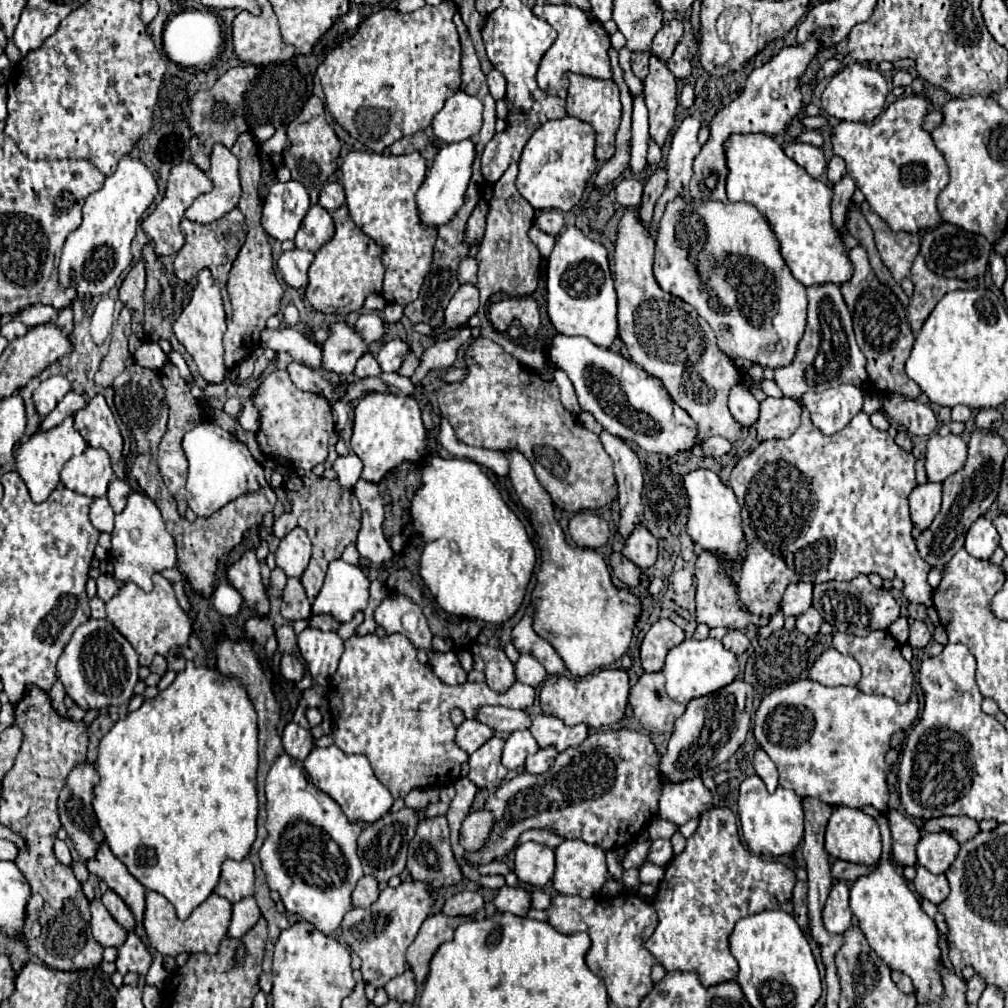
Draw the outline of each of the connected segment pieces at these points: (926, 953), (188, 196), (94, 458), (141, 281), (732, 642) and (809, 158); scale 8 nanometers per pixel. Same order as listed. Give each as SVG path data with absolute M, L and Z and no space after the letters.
M883 862L851 884L849 904L853 916L859 920L859 928L863 930L869 946L877 952L877 956L883 958L889 968L911 976L917 1002L923 1004L939 1000L943 982L939 976L941 952L937 946L937 926L923 912L915 894L907 888L907 880L899 876L889 862Z
M181 162L177 166L171 168L169 172L169 180L167 180L167 192L163 196L163 200L157 204L157 208L141 222L141 228L147 236L151 236L151 240L155 242L155 252L159 256L169 256L169 254L177 254L183 246L183 234L181 234L181 228L179 228L179 222L185 214L185 210L191 206L191 202L209 192L213 188L211 180L207 178L205 172L201 172L193 162Z
M87 448L83 454L73 456L61 470L61 482L79 494L97 498L107 494L113 480L109 454L101 448Z
M137 262L129 270L119 288L119 300L131 312L143 310L143 290L145 290L145 262Z
M729 630L729 634L721 640L723 642L723 646L727 648L727 650L731 650L733 654L743 654L747 648L749 648L749 640L747 640L747 636L743 634L743 632L739 632L739 630Z
M789 144L785 148L785 154L795 160L799 166L803 166L807 170L807 174L811 178L819 178L823 172L825 172L825 156L823 152L817 148L817 146L811 146L811 144Z

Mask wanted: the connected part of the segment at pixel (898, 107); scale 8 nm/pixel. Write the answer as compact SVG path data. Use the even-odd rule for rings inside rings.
M911 94L891 102L873 124L839 122L831 128L835 156L845 160L847 174L865 194L871 210L895 232L903 230L917 234L923 226L941 224L935 202L949 182L949 170L931 134L923 130L929 104L931 100L927 96Z

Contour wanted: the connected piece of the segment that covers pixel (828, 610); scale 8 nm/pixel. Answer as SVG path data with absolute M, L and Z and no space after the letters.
M857 576L851 582L825 582L825 584L815 584L813 588L813 606L821 612L823 620L835 626L839 632L853 634L853 636L867 636L873 630L887 630L897 618L899 618L899 604L895 598L885 590L885 588L875 588L867 576Z

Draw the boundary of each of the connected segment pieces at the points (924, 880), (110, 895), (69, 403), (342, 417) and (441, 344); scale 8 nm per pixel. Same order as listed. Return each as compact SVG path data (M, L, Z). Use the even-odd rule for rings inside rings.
M917 866L917 878L913 884L915 890L933 904L941 904L949 896L949 882L945 874L931 874L923 866Z
M107 890L103 896L101 896L101 902L105 904L105 908L109 910L109 914L127 930L131 932L135 928L135 918L131 914L131 910L127 908L127 904L113 892L113 890Z
M69 392L69 394L57 404L57 408L55 408L53 412L49 412L49 414L43 418L43 422L39 424L39 432L45 432L45 430L55 428L55 426L61 424L67 416L71 416L71 414L75 414L77 410L85 408L85 404L87 404L87 402L83 400L81 394Z
M343 402L333 404L333 418L335 418L337 428L345 428L345 422L347 422L347 408L345 408Z
M465 326L457 336L449 338L449 340L435 340L421 356L419 366L415 370L415 374L411 376L411 382L417 384L421 382L421 378L425 378L429 372L437 370L437 368L447 368L449 362L453 364L459 358L459 350L463 346L467 346L467 342L471 342L471 328Z

